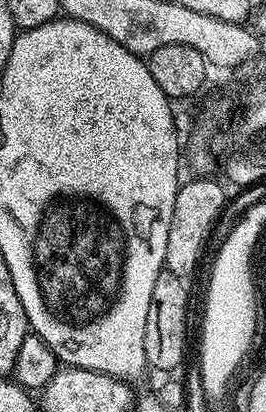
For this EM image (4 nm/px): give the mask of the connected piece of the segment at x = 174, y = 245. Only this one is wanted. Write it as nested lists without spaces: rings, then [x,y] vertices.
[[[197,175],[194,181],[178,184],[175,195],[175,211],[171,211],[171,231],[167,231],[167,255],[165,268],[183,279],[197,269],[201,256],[205,253],[205,244],[225,209],[225,189],[209,175]]]

